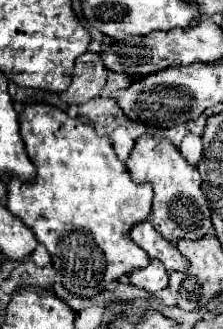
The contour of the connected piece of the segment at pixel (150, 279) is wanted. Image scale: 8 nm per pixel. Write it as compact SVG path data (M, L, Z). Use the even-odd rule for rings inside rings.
M150 261L146 269L140 269L140 273L130 275L130 283L148 293L156 293L168 287L168 271L164 269L164 265L160 265L160 261Z

